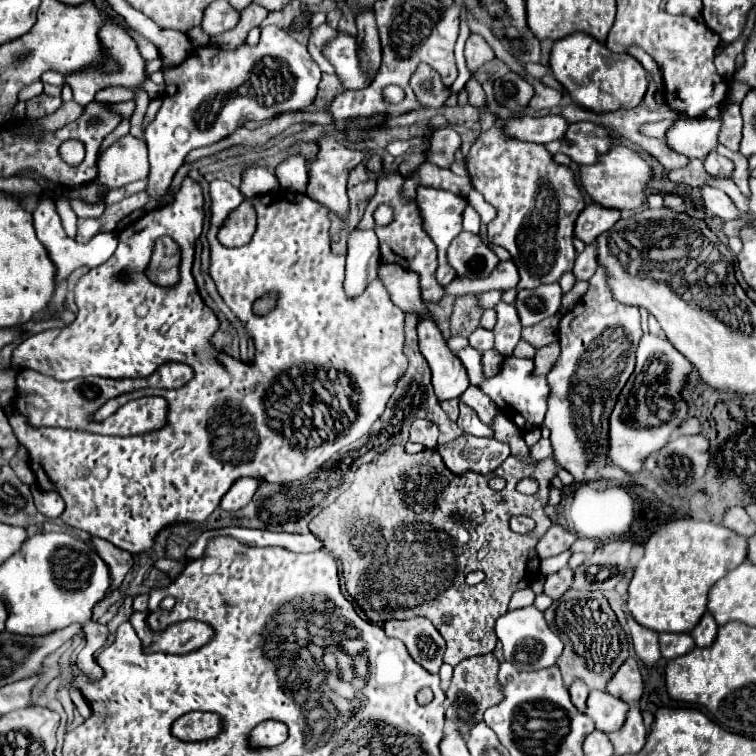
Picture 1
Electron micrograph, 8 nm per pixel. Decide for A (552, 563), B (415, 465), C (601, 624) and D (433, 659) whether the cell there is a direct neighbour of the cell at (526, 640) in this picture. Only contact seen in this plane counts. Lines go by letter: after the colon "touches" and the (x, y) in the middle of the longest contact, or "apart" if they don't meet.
A: apart
B: touches (495, 623)
C: touches (556, 635)
D: apart

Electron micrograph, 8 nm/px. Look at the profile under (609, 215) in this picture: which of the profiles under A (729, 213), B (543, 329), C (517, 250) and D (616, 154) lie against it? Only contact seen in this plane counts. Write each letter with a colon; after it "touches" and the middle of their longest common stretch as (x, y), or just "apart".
A: apart
B: apart
C: touches (576, 220)
D: touches (607, 207)

